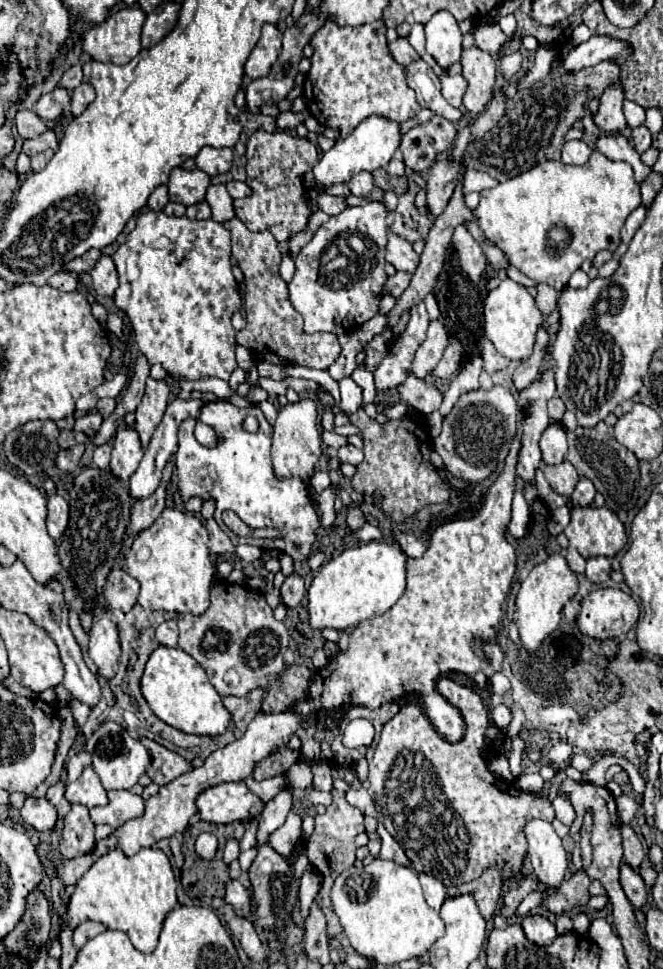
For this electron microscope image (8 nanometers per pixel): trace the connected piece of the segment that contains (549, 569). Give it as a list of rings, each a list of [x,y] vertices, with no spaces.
[[[551,554],[543,564],[537,564],[529,576],[521,582],[515,606],[517,606],[517,628],[523,646],[533,652],[541,642],[557,630],[561,622],[561,610],[569,598],[573,598],[577,592],[577,576],[569,570],[567,562],[559,554]]]

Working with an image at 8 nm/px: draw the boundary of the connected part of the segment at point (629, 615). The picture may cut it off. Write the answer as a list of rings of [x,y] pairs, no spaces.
[[[597,588],[581,600],[577,626],[595,640],[621,638],[639,620],[637,602],[617,588]]]

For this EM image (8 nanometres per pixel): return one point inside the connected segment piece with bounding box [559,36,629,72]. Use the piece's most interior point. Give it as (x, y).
(589, 53)

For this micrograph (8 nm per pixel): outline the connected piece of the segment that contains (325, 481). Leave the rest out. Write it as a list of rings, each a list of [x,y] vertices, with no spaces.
[[[315,472],[313,476],[311,476],[311,486],[313,486],[313,490],[315,490],[315,494],[319,496],[325,488],[329,488],[331,486],[331,480],[329,480],[329,476],[327,476],[327,472]]]

